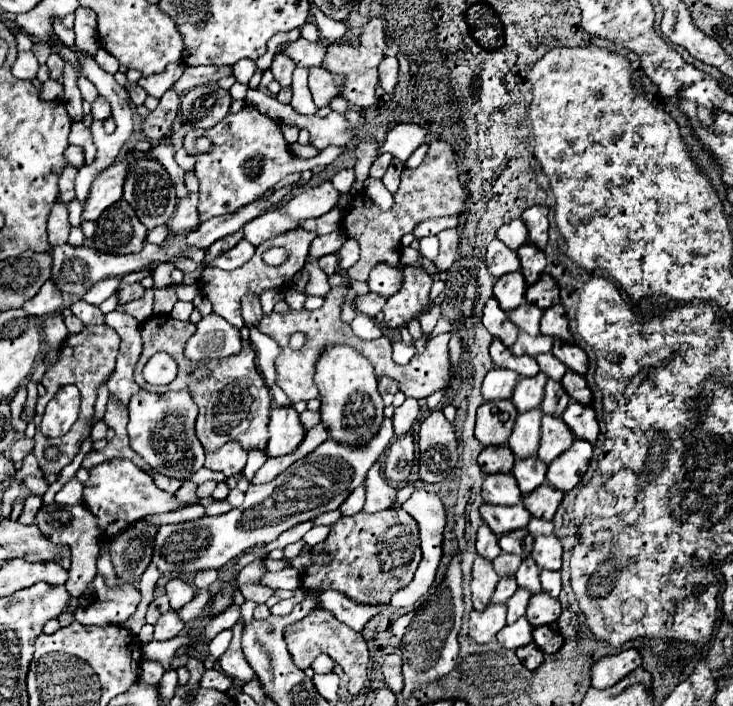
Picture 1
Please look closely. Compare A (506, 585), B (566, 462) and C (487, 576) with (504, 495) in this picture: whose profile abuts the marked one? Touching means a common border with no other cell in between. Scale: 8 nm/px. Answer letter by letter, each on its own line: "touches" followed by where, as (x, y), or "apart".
A: apart
B: apart
C: apart

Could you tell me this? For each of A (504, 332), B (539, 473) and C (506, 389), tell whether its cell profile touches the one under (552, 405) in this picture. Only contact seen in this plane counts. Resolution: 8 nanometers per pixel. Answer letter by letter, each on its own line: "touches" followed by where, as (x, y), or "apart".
A: apart
B: apart
C: apart

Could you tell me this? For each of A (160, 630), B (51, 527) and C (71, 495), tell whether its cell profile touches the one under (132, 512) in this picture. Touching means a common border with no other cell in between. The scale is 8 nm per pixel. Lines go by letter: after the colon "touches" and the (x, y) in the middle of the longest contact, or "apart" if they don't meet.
A: apart
B: touches (95, 518)
C: touches (82, 493)

